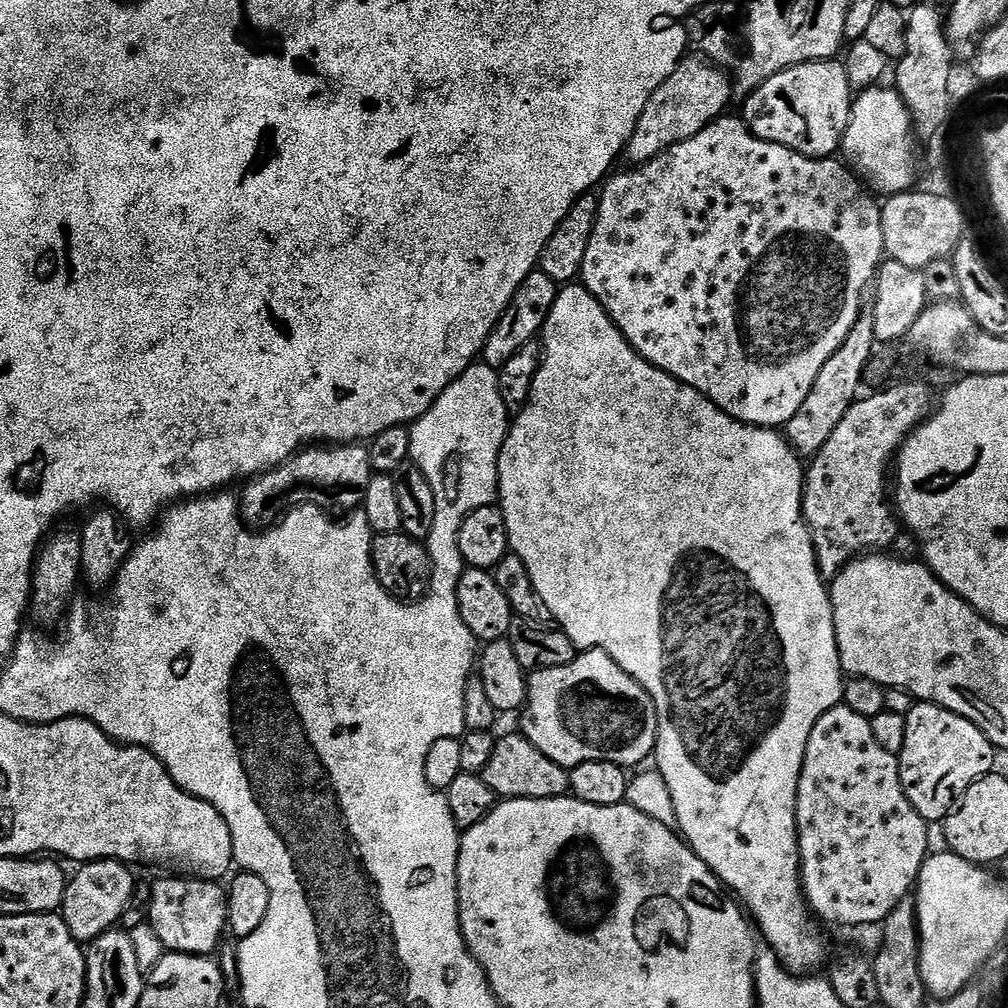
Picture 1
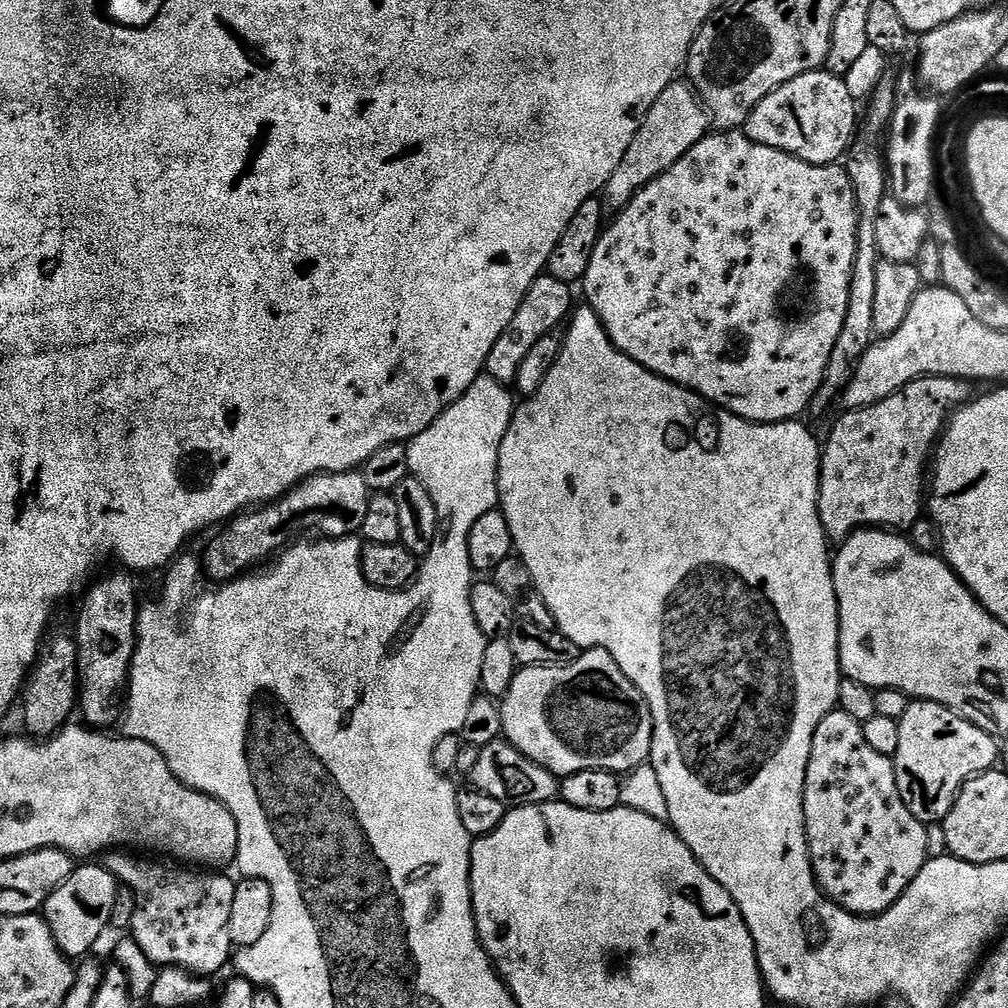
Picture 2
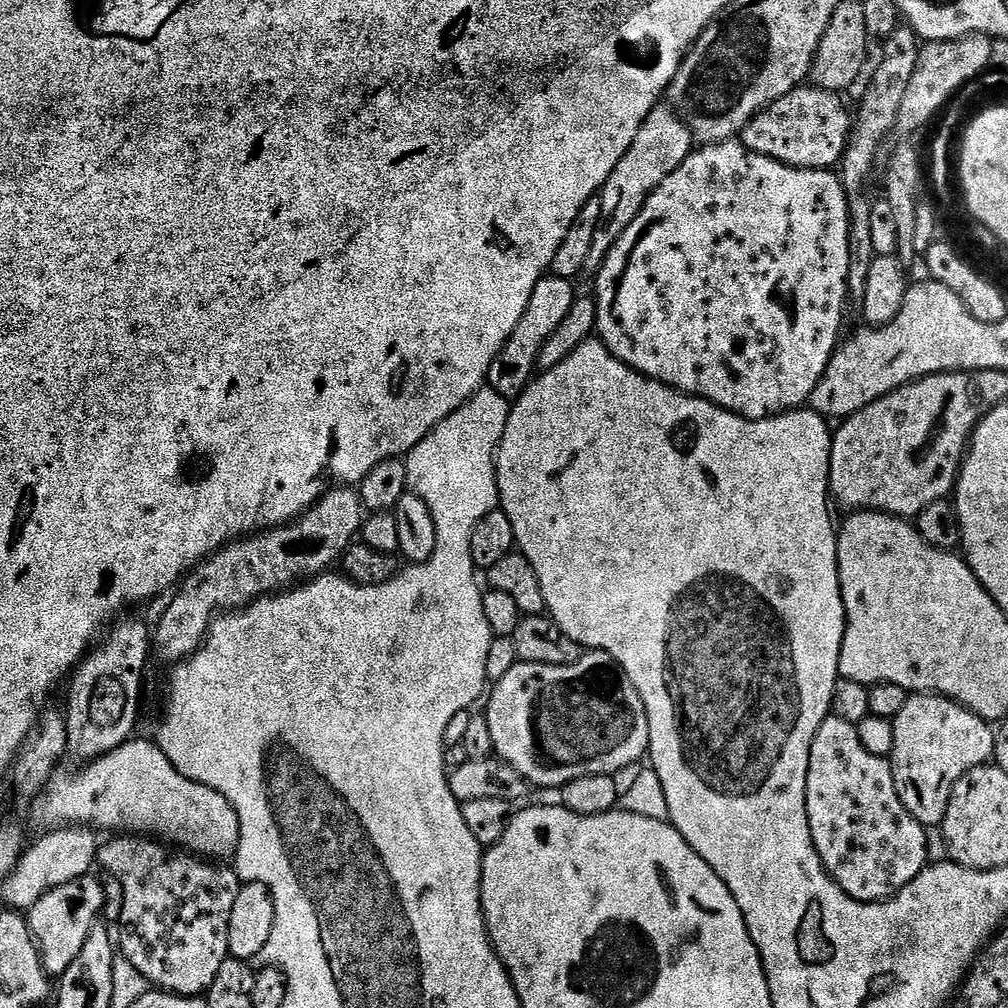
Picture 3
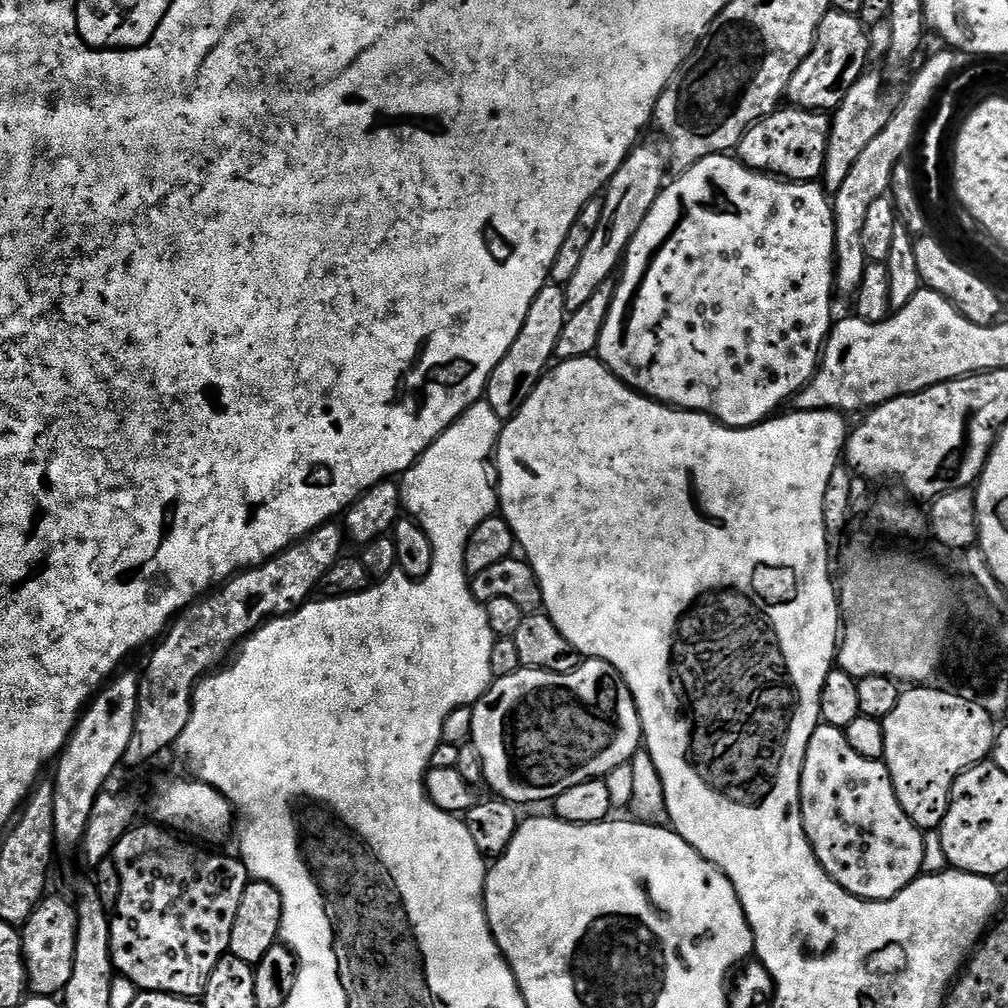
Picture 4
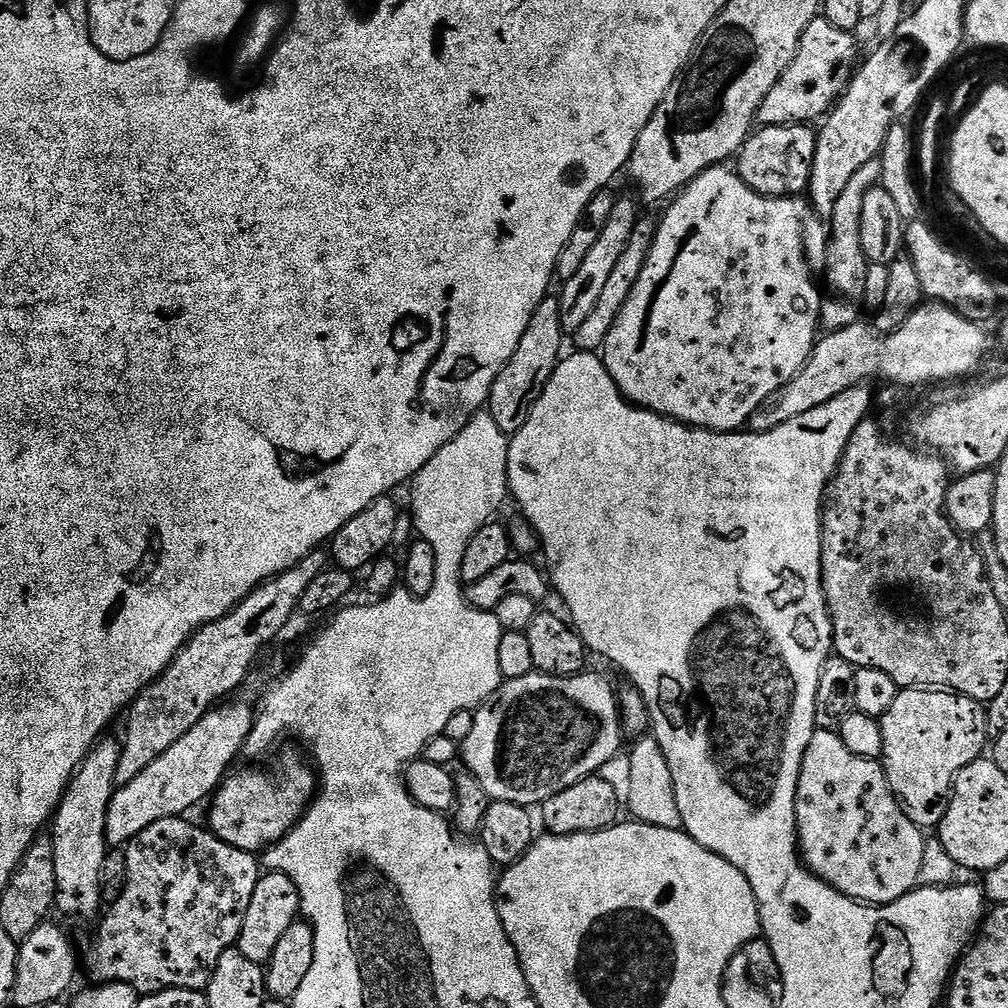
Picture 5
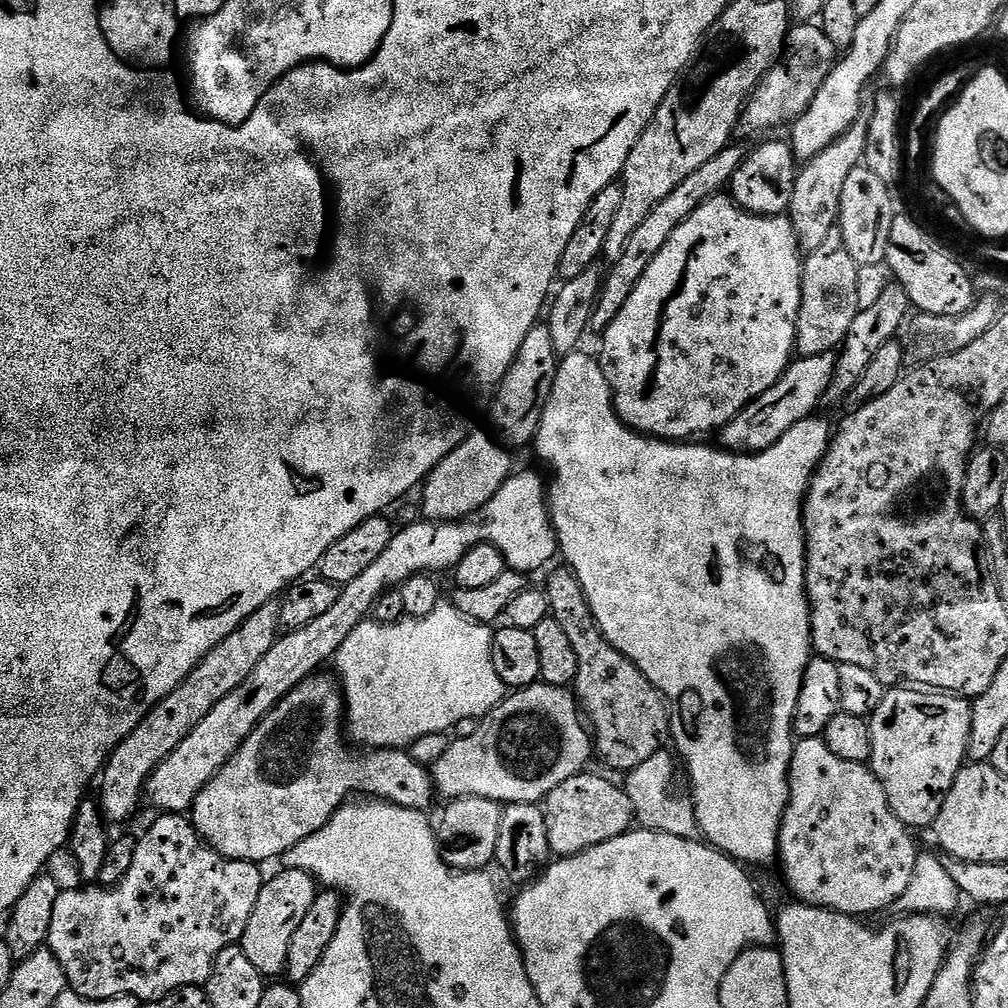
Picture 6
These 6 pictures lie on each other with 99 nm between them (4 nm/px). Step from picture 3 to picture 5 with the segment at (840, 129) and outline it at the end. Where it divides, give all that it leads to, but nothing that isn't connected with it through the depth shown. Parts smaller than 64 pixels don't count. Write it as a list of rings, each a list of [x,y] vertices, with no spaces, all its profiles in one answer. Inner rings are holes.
[[[806,124],[757,127],[736,153],[734,171],[746,186],[750,186],[750,190],[763,196],[800,196],[807,193],[816,153],[816,134],[817,129]]]

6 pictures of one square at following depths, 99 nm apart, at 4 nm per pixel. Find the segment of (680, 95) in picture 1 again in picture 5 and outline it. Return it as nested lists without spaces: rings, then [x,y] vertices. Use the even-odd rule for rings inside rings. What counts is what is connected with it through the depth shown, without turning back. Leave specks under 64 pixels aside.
[[[622,195],[616,199],[614,210],[610,210],[610,218],[606,222],[606,226],[602,226],[602,230],[598,234],[598,242],[594,242],[586,259],[582,261],[582,267],[576,271],[574,278],[563,281],[561,288],[564,289],[558,293],[558,299],[565,333],[575,334],[578,326],[582,326],[582,322],[586,322],[586,317],[589,316],[590,310],[594,310],[594,305],[602,294],[602,286],[606,286],[607,280],[610,279],[610,274],[614,270],[614,262],[618,262],[618,258],[626,246],[626,241],[630,238],[630,230],[634,230],[638,219],[637,201],[633,200]]]

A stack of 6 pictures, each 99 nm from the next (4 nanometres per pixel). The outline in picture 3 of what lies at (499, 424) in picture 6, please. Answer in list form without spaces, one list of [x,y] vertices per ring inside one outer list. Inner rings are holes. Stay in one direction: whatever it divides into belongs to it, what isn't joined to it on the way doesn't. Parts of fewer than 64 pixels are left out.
[[[545,274],[534,286],[530,302],[526,302],[526,310],[522,318],[518,318],[518,326],[514,326],[514,334],[510,334],[507,342],[500,347],[500,352],[488,371],[486,384],[494,390],[494,394],[502,394],[502,398],[514,402],[526,391],[537,371],[538,354],[542,346],[550,338],[550,334],[554,334],[554,330],[562,326],[562,318],[570,314],[570,310],[577,302],[576,286],[573,281],[551,274]]]

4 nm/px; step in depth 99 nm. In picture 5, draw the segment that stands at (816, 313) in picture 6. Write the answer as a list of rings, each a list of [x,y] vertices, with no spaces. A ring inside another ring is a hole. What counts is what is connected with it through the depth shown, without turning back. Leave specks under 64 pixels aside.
[[[879,159],[870,160],[852,178],[846,182],[846,190],[838,197],[827,225],[828,242],[822,257],[824,280],[822,276],[822,299],[818,324],[828,332],[837,332],[857,323],[864,308],[864,279],[869,260],[864,257],[860,241],[860,199],[869,188],[875,188],[880,182]]]

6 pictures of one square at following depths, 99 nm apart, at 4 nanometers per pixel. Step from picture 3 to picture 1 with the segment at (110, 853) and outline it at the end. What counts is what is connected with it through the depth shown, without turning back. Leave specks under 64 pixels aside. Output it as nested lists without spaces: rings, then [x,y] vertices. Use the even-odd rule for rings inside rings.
[[[161,875],[161,880],[152,888],[152,901],[148,904],[146,922],[158,934],[158,942],[168,952],[181,952],[191,956],[212,956],[221,947],[220,935],[225,935],[228,926],[228,893],[217,881],[194,880],[190,876]]]

